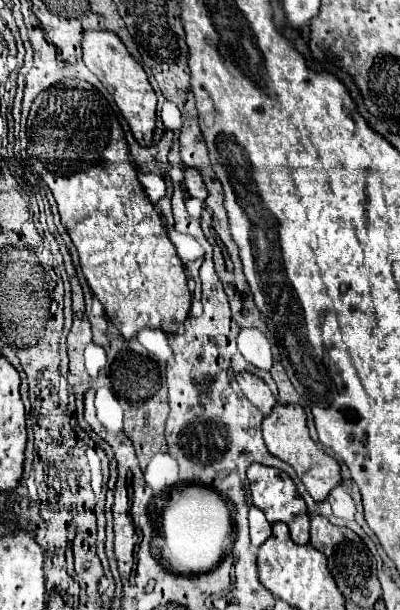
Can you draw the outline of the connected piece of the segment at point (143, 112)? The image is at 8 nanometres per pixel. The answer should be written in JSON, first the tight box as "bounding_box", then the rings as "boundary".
{"bounding_box":[82,30,156,146],"boundary":[[[92,30],[92,32],[84,34],[82,50],[84,50],[84,64],[88,66],[90,72],[94,72],[98,76],[98,80],[112,94],[112,98],[114,98],[116,106],[120,108],[124,120],[128,122],[136,142],[140,146],[150,146],[154,128],[156,128],[156,94],[148,82],[144,68],[128,54],[126,46],[112,32]]]}

